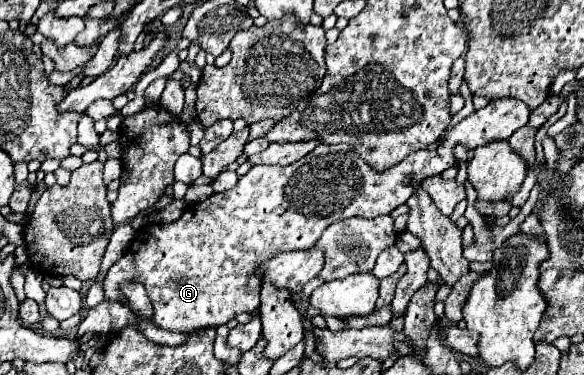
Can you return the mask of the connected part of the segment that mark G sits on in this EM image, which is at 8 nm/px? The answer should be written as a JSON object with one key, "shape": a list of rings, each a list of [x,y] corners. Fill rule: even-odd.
{"shape":[[[502,98],[490,102],[486,108],[476,110],[468,118],[458,122],[446,136],[444,144],[440,144],[436,150],[412,152],[412,156],[386,172],[374,172],[348,144],[318,144],[312,152],[308,152],[308,156],[300,158],[290,166],[252,166],[248,174],[238,178],[238,184],[232,190],[212,194],[208,200],[198,204],[188,204],[188,208],[176,222],[148,222],[146,226],[142,226],[128,252],[108,270],[104,278],[104,300],[126,304],[120,292],[120,284],[140,282],[144,284],[152,302],[152,322],[158,328],[186,334],[204,328],[218,328],[220,324],[236,318],[236,314],[254,312],[260,306],[260,282],[256,282],[256,268],[264,260],[270,260],[272,256],[288,250],[312,248],[332,222],[352,216],[376,218],[380,214],[390,214],[396,206],[406,204],[408,196],[412,196],[412,192],[416,190],[414,184],[404,184],[404,176],[412,176],[416,184],[422,184],[424,178],[440,174],[442,170],[454,166],[456,158],[452,154],[452,148],[456,144],[464,144],[466,148],[478,148],[490,142],[508,140],[514,130],[526,126],[528,116],[530,110],[516,98]]]}

